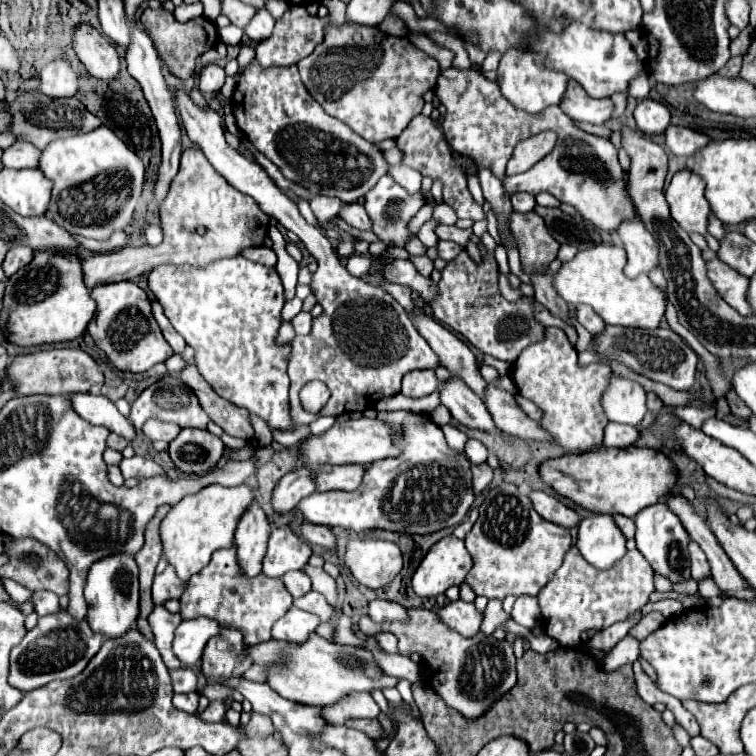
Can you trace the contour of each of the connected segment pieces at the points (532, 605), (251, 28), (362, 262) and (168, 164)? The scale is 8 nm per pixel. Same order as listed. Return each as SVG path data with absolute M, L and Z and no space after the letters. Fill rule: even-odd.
M517 598L513 612L511 612L511 618L525 628L537 628L539 618L541 618L537 598Z
M259 10L259 12L251 18L251 22L243 28L243 32L245 32L245 36L247 36L249 40L263 42L263 40L267 40L267 38L273 34L273 28L275 28L273 16L271 16L267 10Z
M353 254L348 258L346 269L356 277L366 274L371 266L371 258L368 255Z
M131 22L133 26L133 32L131 32L131 40L129 40L129 48L127 48L127 70L129 74L141 84L143 88L143 94L151 106L151 112L155 116L155 122L157 122L157 128L159 128L159 136L161 136L161 144L163 144L163 158L161 158L161 166L159 166L159 178L157 178L157 184L155 184L155 200L161 202L169 190L169 182L173 180L173 176L177 174L179 170L179 158L181 158L181 126L179 126L179 120L177 120L177 114L175 114L175 106L173 106L173 100L171 100L171 92L165 84L165 78L161 74L161 62L159 62L159 54L153 46L153 40L143 32L143 30L137 30L137 22Z

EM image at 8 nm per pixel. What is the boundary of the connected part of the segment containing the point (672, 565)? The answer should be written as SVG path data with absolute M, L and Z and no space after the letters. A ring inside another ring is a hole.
M657 502L655 506L647 506L647 510L641 510L635 516L635 542L637 550L647 558L655 574L665 576L671 584L687 582L691 578L691 558L689 558L689 534L683 528L681 520L667 508L665 502Z

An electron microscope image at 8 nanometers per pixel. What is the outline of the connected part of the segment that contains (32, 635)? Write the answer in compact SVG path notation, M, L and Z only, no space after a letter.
M65 610L47 618L39 618L37 626L25 634L25 638L11 650L9 684L17 690L35 690L53 680L67 680L77 676L89 660L99 652L103 636L95 634L87 622L75 622Z

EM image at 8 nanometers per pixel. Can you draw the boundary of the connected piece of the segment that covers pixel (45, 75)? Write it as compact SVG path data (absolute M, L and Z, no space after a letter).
M57 58L41 70L39 90L51 98L67 98L77 92L77 72L67 58Z

